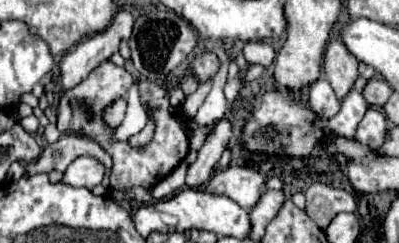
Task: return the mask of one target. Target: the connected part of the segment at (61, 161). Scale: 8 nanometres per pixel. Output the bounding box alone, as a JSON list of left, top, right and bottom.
[25,135,111,175]

